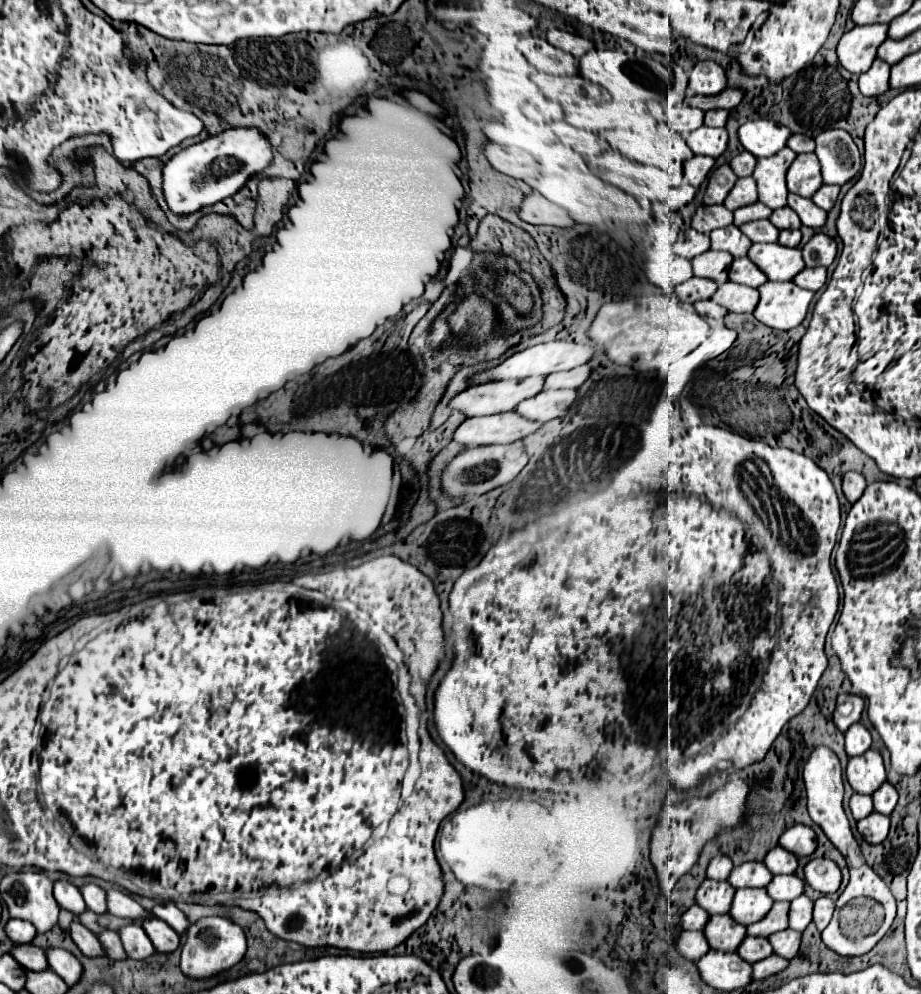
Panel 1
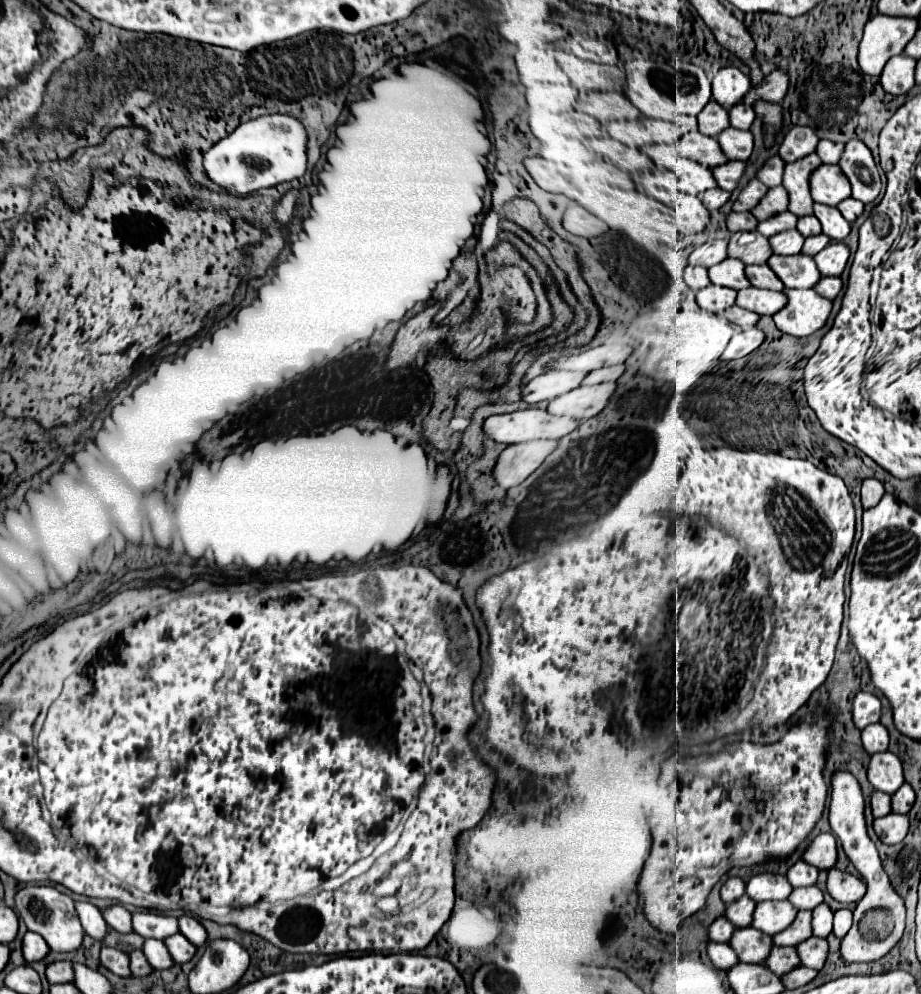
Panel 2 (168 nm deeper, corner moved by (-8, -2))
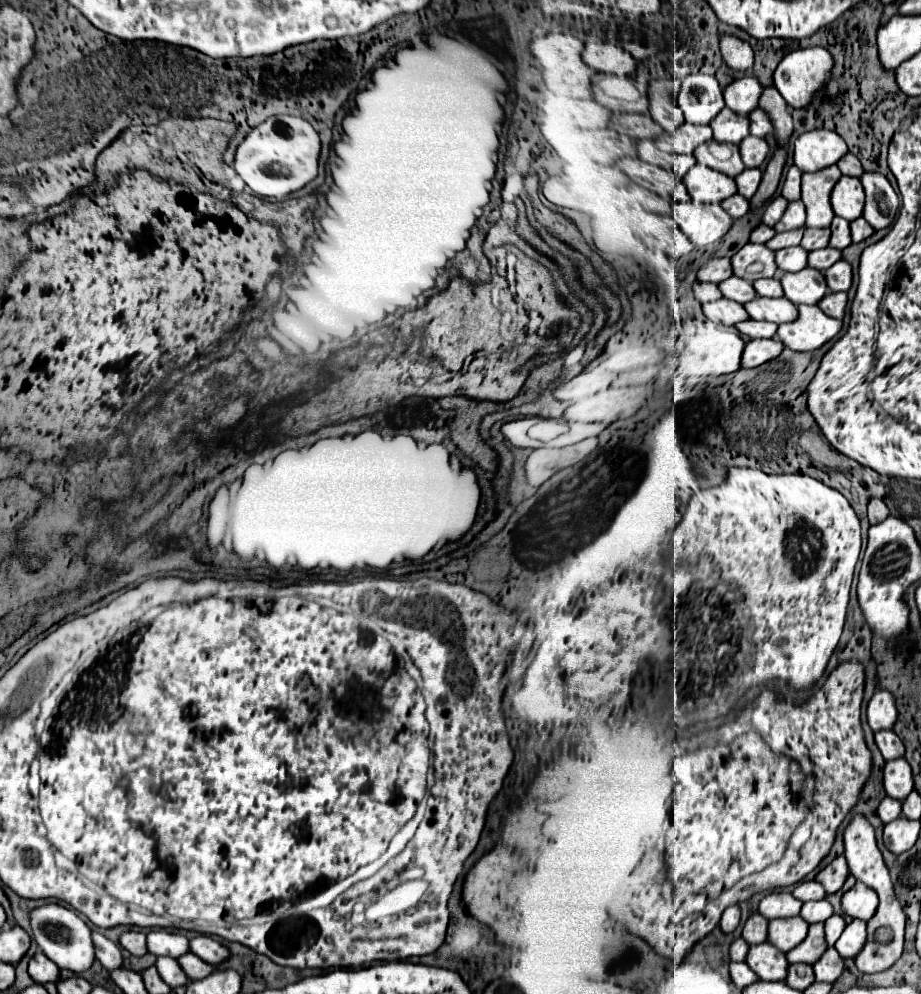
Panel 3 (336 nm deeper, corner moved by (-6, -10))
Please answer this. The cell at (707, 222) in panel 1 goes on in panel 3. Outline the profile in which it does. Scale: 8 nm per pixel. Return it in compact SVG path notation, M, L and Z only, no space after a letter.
M760 224L760 226L756 226L756 228L750 232L750 242L764 244L764 242L768 242L768 240L770 240L774 234L776 234L776 232L774 232L770 226L764 226L764 224Z

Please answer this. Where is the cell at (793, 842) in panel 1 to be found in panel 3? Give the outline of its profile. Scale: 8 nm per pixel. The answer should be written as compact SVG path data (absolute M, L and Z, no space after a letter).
M836 856L826 868L822 868L818 874L816 874L816 880L824 886L824 890L828 894L832 892L838 892L844 884L848 876L848 864L846 864L846 858L844 856Z

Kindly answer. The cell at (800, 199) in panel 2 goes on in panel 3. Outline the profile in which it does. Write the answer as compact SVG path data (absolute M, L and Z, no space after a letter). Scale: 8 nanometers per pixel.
M828 166L814 174L802 174L800 200L806 206L806 228L828 228L828 222L834 216L828 206L828 194L840 176L836 166Z

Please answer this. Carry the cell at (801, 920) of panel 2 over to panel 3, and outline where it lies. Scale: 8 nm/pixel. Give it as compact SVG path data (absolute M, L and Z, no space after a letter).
M810 924L808 936L796 948L786 952L786 958L790 964L796 964L796 962L812 964L812 962L816 962L816 958L820 958L820 954L824 954L826 948L828 946L824 942L824 926L822 924Z

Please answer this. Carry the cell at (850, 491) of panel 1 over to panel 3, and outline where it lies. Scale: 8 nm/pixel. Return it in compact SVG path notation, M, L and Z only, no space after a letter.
M872 498L868 502L868 520L870 520L870 524L882 522L886 516L888 516L888 506L880 498Z

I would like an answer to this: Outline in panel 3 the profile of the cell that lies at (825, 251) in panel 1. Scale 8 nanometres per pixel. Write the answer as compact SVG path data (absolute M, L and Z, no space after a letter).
M838 260L824 272L824 278L832 292L846 292L852 286L852 268L846 260Z

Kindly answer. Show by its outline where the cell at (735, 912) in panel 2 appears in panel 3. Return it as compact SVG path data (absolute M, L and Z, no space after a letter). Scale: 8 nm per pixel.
M754 912L748 916L744 928L742 928L742 938L748 944L760 944L766 942L766 928L768 928L768 918L764 918L762 914Z

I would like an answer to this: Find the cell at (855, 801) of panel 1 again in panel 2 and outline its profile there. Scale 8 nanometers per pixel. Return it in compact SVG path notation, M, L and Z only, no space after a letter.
M876 790L872 794L872 814L874 814L874 818L886 816L886 814L890 814L890 810L892 810L892 796Z

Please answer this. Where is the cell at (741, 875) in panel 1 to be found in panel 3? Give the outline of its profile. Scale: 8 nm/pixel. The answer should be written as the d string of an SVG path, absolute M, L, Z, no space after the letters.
M770 892L760 900L758 912L768 920L788 918L788 916L796 916L800 912L800 906L802 906L802 902L796 900L788 892Z

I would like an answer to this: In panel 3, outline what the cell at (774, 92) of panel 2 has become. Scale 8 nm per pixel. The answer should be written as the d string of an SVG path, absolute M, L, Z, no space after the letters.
M814 46L790 52L774 72L774 86L792 108L802 108L820 90L830 74L832 56L826 48Z

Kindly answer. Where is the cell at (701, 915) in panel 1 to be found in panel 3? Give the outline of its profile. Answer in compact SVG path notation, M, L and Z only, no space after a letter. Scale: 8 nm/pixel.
M738 938L738 940L734 940L730 944L728 952L730 952L730 960L732 962L740 962L740 960L744 962L744 954L748 952L748 942L744 942L744 938Z

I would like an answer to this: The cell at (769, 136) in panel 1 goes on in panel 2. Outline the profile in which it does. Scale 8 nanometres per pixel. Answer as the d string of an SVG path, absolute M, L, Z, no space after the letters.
M794 126L784 136L782 144L778 146L778 154L786 162L796 162L798 158L804 158L806 154L816 152L818 142L820 138L814 134L814 130L810 130L808 126Z

